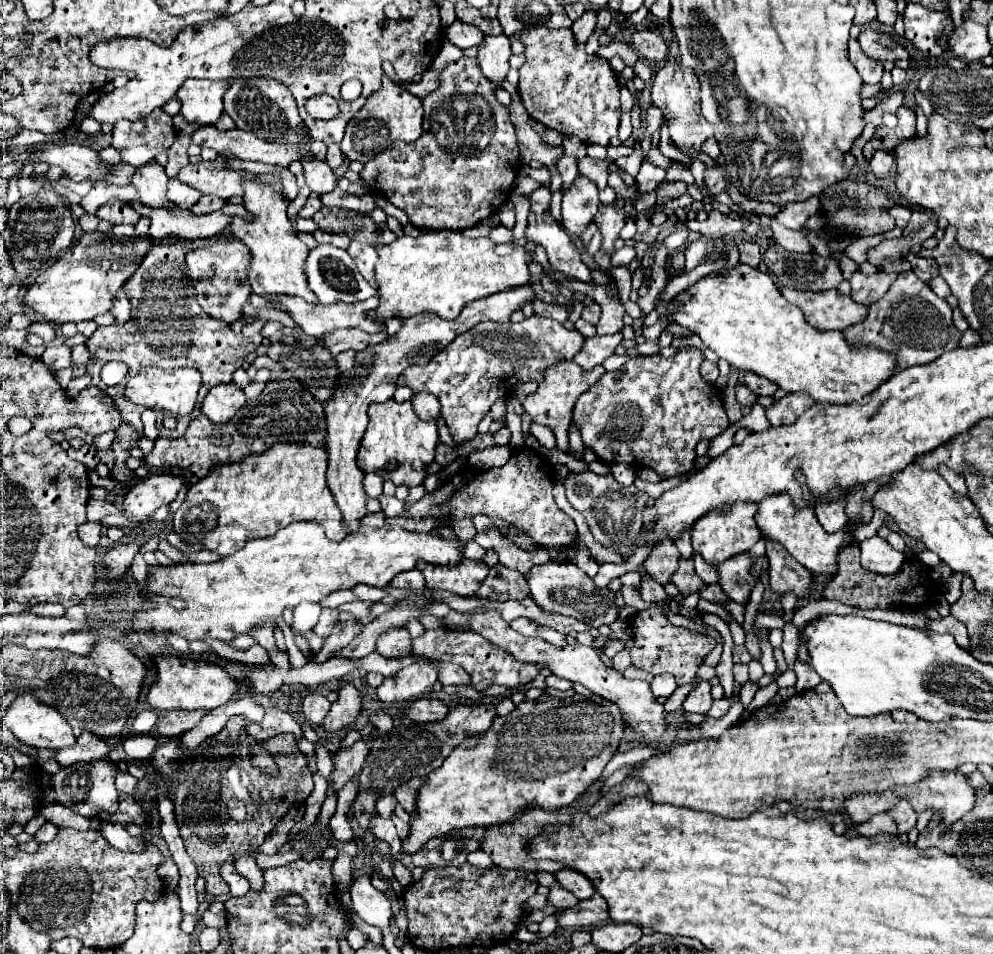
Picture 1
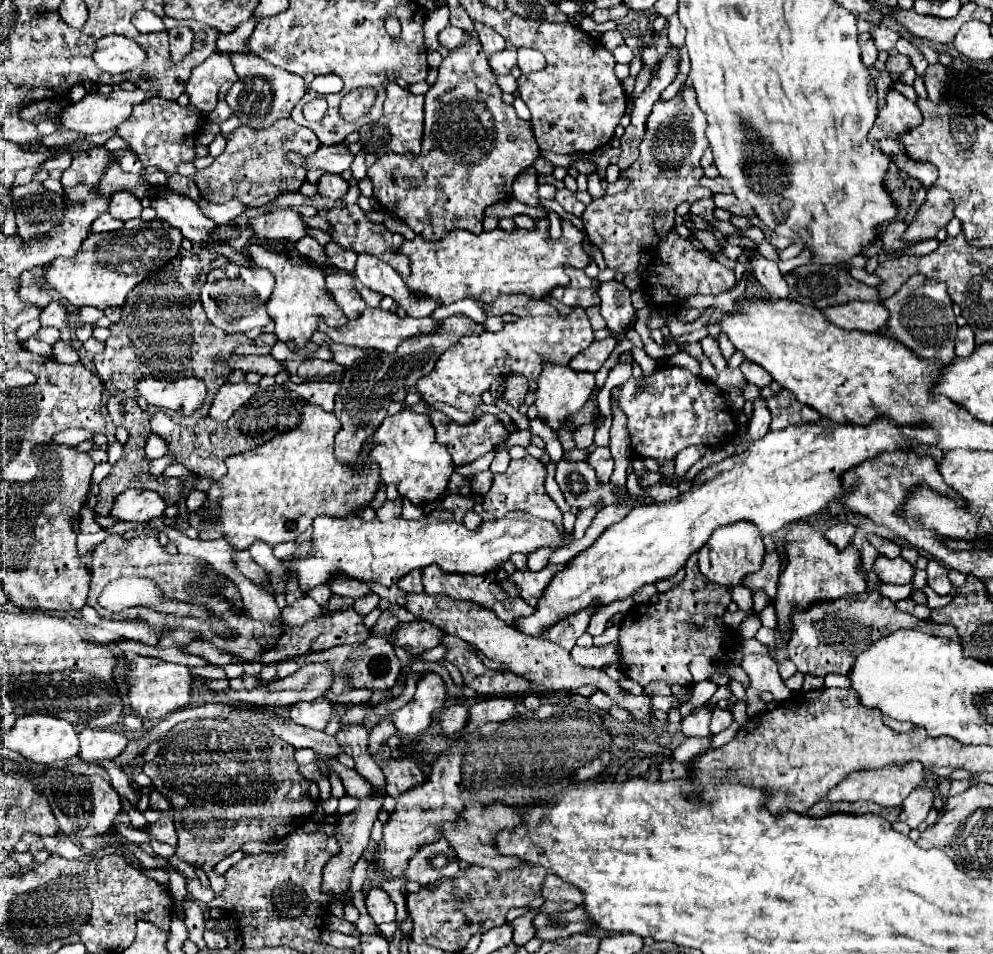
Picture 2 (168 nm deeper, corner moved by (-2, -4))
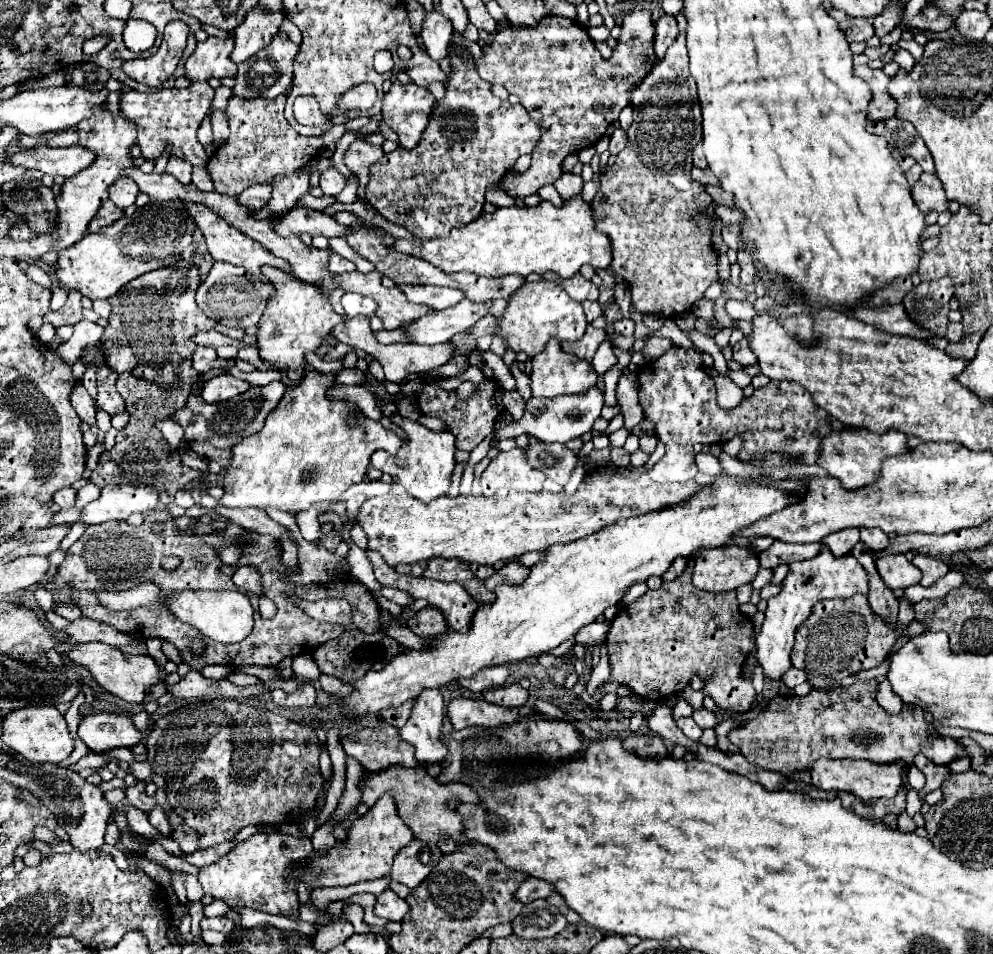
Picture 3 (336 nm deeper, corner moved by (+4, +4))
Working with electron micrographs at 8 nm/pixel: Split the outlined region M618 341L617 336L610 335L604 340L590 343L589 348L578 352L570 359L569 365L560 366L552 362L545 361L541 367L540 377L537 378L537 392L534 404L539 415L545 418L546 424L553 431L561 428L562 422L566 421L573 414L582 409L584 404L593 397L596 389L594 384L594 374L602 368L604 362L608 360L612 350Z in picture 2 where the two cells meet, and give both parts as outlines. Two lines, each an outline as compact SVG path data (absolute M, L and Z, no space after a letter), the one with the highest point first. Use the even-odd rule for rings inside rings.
M610 335L604 340L590 343L589 348L578 352L578 354L570 359L570 368L576 372L596 373L602 368L604 362L608 360L612 350L618 341L617 336Z
M549 361L543 363L540 377L536 379L538 388L535 393L534 404L539 415L545 418L549 428L553 431L558 431L562 422L581 410L584 404L593 397L593 391L596 389L594 374L590 372L576 372L570 368L570 365L560 366Z

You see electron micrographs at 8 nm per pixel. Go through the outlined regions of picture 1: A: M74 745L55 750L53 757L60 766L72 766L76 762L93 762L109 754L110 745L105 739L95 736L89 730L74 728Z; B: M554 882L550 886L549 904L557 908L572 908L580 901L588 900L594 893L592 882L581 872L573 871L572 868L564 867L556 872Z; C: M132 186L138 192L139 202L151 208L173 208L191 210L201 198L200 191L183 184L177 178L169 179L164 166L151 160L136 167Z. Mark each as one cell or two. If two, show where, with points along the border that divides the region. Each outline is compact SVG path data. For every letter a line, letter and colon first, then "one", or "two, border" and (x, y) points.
A: one
B: two, border (556, 880), (561, 886), (581, 900)
C: two, border (169, 179), (166, 185), (166, 197), (173, 206)

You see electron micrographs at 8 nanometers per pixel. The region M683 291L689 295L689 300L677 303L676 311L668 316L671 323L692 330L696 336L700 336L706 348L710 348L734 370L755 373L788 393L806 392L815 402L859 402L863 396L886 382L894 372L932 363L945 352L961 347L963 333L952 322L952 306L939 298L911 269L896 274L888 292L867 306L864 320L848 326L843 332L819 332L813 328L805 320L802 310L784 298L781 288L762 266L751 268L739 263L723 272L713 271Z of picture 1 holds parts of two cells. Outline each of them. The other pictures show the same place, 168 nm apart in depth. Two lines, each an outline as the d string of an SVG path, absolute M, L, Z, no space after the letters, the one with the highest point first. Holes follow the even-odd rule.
M739 263L723 272L713 271L683 291L689 295L689 300L677 303L676 311L668 316L671 323L692 330L700 336L706 348L710 348L734 370L755 373L788 393L806 392L815 402L849 404L859 402L895 372L896 359L892 354L870 346L852 349L843 332L819 332L813 328L805 320L802 310L784 298L781 288L762 266L751 268Z
M913 270L894 276L888 292L877 302L867 306L867 316L862 322L852 324L843 330L843 336L850 348L870 346L886 351L896 359L895 372L912 366L932 363L945 352L961 347L963 333L954 326L952 306L939 298L914 274Z

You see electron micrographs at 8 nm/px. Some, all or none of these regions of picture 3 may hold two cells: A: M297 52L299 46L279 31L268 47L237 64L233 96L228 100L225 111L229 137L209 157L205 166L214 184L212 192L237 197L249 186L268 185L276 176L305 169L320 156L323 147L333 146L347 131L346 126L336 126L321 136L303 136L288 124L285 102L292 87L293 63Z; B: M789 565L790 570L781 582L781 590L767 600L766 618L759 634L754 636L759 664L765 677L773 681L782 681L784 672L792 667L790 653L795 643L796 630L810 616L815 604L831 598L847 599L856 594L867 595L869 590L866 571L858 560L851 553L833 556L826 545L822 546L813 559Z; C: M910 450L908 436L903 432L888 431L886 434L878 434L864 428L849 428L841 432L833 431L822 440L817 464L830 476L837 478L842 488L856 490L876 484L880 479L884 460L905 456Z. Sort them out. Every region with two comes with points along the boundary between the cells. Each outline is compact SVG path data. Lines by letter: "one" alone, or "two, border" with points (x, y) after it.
A: two, border (233, 95), (243, 98), (260, 97), (268, 99), (273, 99), (281, 94), (286, 95)
B: one
C: one

